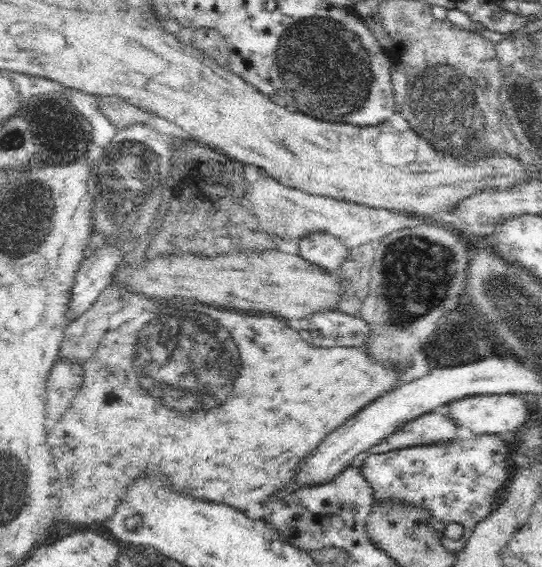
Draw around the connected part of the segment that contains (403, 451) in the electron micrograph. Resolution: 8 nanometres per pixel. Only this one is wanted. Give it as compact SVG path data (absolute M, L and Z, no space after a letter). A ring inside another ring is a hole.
M493 433L477 435L479 439L445 441L433 445L413 445L394 449L387 453L366 454L358 461L363 477L372 486L374 500L394 501L427 508L433 516L429 519L435 534L445 548L459 551L472 536L475 526L495 509L495 503L503 499L506 492L505 479L509 475L513 443L501 440ZM449 523L463 526L463 534L457 540L446 538L443 532Z

